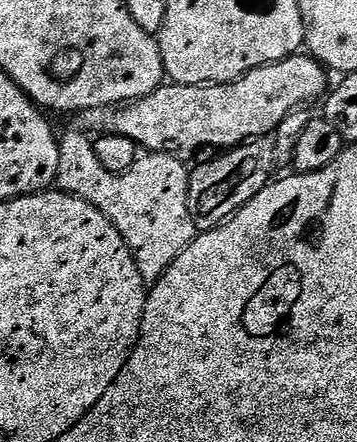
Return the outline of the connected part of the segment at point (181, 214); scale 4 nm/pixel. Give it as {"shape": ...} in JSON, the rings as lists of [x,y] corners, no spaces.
{"shape":[[[78,128],[59,137],[59,166],[55,185],[64,194],[80,197],[85,203],[97,207],[121,231],[121,239],[129,247],[144,282],[154,283],[189,247],[197,230],[187,202],[189,169],[170,153],[148,152],[124,173],[105,171],[97,159],[94,140]]]}

